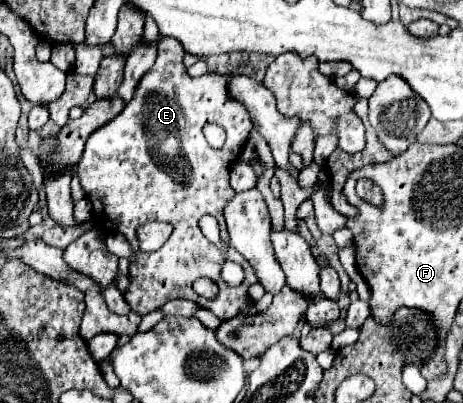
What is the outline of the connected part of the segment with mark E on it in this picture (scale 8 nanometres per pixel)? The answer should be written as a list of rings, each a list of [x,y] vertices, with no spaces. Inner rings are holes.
[[[159,38],[155,66],[145,74],[145,80],[141,80],[141,84],[137,86],[137,92],[135,92],[133,100],[125,106],[123,114],[117,116],[117,120],[111,120],[109,124],[105,124],[105,128],[99,128],[97,132],[93,132],[93,136],[89,136],[81,164],[77,166],[77,176],[81,180],[81,186],[83,186],[89,202],[93,204],[93,222],[99,228],[105,228],[105,230],[111,228],[111,230],[123,234],[135,252],[135,260],[131,260],[131,264],[129,264],[131,282],[123,294],[123,298],[127,300],[127,304],[131,306],[133,312],[137,312],[139,316],[145,316],[153,310],[159,310],[167,300],[187,298],[187,300],[195,302],[197,306],[213,312],[219,320],[227,320],[237,314],[259,314],[255,302],[249,298],[249,286],[259,282],[253,268],[249,268],[249,262],[235,248],[227,248],[227,252],[221,252],[215,244],[211,244],[201,234],[201,228],[197,224],[199,218],[205,214],[215,216],[219,222],[219,228],[221,228],[223,244],[229,242],[229,234],[227,234],[225,218],[223,218],[225,204],[235,196],[235,192],[229,184],[229,166],[233,160],[237,160],[241,146],[245,144],[245,140],[253,128],[253,122],[249,120],[247,110],[241,108],[241,104],[233,102],[233,98],[229,96],[229,92],[227,92],[229,76],[206,73],[199,78],[189,78],[185,74],[185,66],[183,66],[183,54],[185,52],[183,52],[181,44],[177,44],[177,40]],[[209,122],[219,124],[221,128],[227,130],[227,142],[219,150],[211,148],[203,136],[203,126]],[[143,222],[169,222],[173,226],[169,240],[157,252],[139,250],[135,228]],[[227,260],[241,264],[245,270],[245,278],[239,286],[229,286],[221,278],[221,266]],[[197,278],[213,280],[219,286],[219,296],[215,300],[199,298],[191,288],[193,280],[197,280]]]

